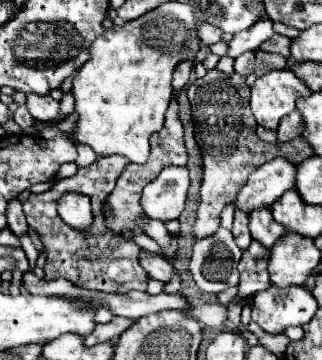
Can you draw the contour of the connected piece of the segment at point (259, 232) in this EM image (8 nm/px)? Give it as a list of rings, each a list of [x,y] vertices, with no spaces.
[[[255,209],[251,211],[249,219],[251,219],[249,229],[251,229],[253,239],[261,241],[263,245],[273,247],[285,233],[285,229],[277,221],[273,221],[273,215],[269,209]]]

